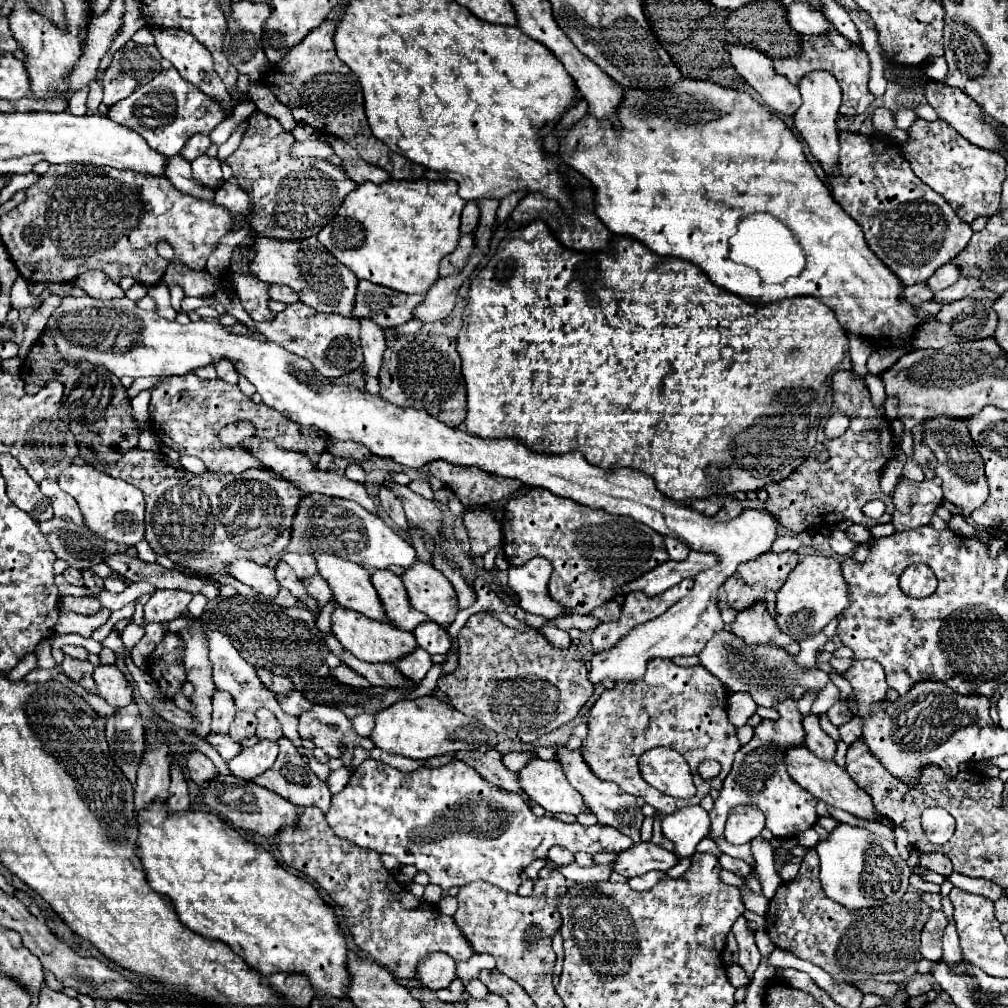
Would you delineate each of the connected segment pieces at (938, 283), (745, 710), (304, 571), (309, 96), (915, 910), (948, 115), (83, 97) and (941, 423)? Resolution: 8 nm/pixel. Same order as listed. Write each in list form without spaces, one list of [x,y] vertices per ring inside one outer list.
[[[948,262],[948,264],[940,266],[940,270],[936,270],[936,274],[932,274],[932,278],[928,280],[928,286],[932,286],[932,290],[942,290],[942,288],[948,288],[950,284],[954,284],[960,276],[962,276],[960,266],[956,266],[954,262]]]
[[[732,692],[728,696],[728,716],[732,718],[732,724],[744,726],[754,712],[756,702],[752,700],[750,692]]]
[[[286,552],[286,554],[282,554],[282,560],[296,572],[296,576],[300,580],[318,574],[316,560],[314,560],[312,554],[292,554],[292,552]]]
[[[324,20],[322,26],[314,28],[298,46],[288,50],[284,64],[272,68],[262,78],[262,84],[266,84],[276,94],[276,98],[292,110],[296,122],[308,122],[318,132],[328,132],[344,138],[358,150],[358,154],[366,162],[388,170],[396,180],[420,180],[424,176],[424,166],[414,162],[410,162],[408,166],[408,160],[404,156],[388,150],[384,142],[372,136],[364,114],[360,82],[354,72],[338,58],[334,48],[334,30],[336,22]]]
[[[808,848],[806,856],[802,858],[800,872],[792,882],[782,882],[776,896],[768,904],[766,912],[766,934],[770,940],[782,948],[808,960],[822,970],[826,970],[836,982],[858,982],[858,980],[882,980],[882,982],[898,982],[908,984],[918,970],[914,970],[914,948],[920,944],[920,932],[928,922],[932,910],[922,902],[920,892],[906,892],[896,904],[886,904],[880,908],[864,908],[864,910],[844,910],[832,902],[818,880],[818,858],[816,848]]]
[[[926,82],[924,96],[936,110],[938,118],[952,124],[966,140],[982,148],[1002,148],[992,126],[984,120],[982,108],[960,88],[942,82]]]
[[[86,86],[80,89],[72,98],[69,100],[68,111],[75,116],[83,116],[87,113],[87,96],[89,93],[90,87]]]
[[[932,418],[926,420],[926,444],[938,458],[936,476],[942,478],[944,500],[958,506],[962,516],[968,518],[974,510],[978,510],[988,498],[988,484],[984,476],[984,460],[980,458],[974,442],[968,438],[968,428],[962,420],[954,418]]]

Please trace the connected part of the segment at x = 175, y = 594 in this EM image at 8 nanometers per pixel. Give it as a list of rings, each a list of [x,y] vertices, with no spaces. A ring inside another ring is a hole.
[[[156,590],[150,600],[144,605],[144,618],[146,622],[168,622],[186,614],[188,602],[193,594],[182,590]]]

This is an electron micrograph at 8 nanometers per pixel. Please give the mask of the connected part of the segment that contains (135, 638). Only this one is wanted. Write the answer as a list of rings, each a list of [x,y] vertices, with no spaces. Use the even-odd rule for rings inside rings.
[[[131,623],[125,627],[123,633],[121,634],[121,639],[123,641],[126,641],[128,639],[130,641],[129,643],[131,644],[131,646],[126,646],[130,651],[132,647],[135,646],[140,639],[142,639],[144,634],[144,626]]]

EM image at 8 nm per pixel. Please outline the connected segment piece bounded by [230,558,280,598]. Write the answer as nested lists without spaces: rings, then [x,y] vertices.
[[[238,558],[236,562],[232,562],[230,566],[230,574],[240,580],[242,584],[254,588],[256,592],[268,596],[268,598],[276,598],[280,584],[274,578],[274,570],[268,566],[260,566],[256,562],[250,562],[246,558]]]

